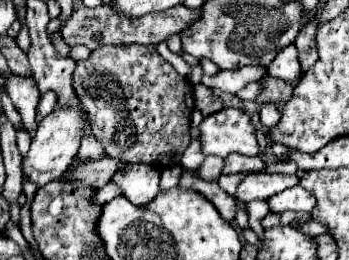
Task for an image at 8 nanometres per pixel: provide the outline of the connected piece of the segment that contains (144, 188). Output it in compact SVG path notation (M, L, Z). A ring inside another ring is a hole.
M126 163L132 169L122 169L118 171L118 175L114 175L112 183L116 183L118 187L126 189L124 197L134 203L134 205L146 205L150 203L160 187L160 171L156 167L150 167L146 163Z

